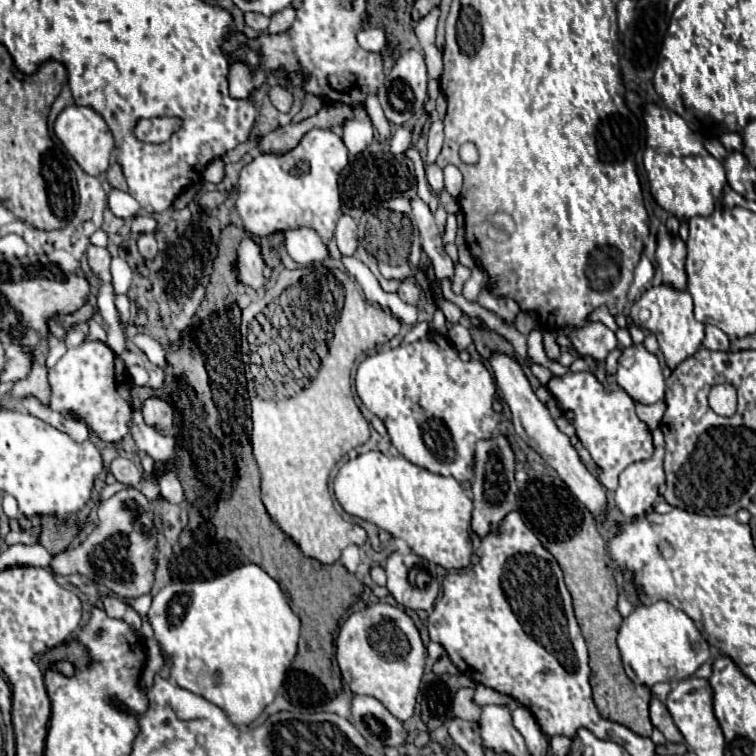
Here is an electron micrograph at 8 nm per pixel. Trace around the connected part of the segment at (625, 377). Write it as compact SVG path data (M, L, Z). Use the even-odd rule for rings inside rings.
M643 344L623 350L615 380L635 402L653 404L663 400L665 380L661 364L657 356L645 350Z

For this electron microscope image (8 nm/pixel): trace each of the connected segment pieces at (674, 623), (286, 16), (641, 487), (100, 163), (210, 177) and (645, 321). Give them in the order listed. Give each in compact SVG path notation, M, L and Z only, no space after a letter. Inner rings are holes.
M665 600L635 608L619 628L617 646L621 650L627 676L635 684L645 686L653 686L657 682L675 684L693 676L697 668L709 660L709 644L695 628L693 620Z
M289 6L277 14L271 16L271 24L269 24L269 34L279 34L279 32L285 32L295 20L295 10Z
M659 428L653 432L653 446L655 446L655 452L649 460L633 462L619 476L619 488L615 490L615 502L625 518L643 516L659 496L657 482L661 482L659 478L665 476L663 474L665 442L663 442L663 434Z
M67 106L57 116L53 130L55 130L55 136L61 140L61 144L65 146L65 150L75 158L75 162L87 174L101 176L107 172L109 162L111 162L111 150L113 150L115 142L113 142L113 134L111 134L109 126L95 110L83 108L83 106Z
M215 158L207 164L207 168L203 170L203 180L211 182L211 184L219 184L225 178L225 164L221 158Z
M659 284L645 290L645 294L631 306L631 318L639 328L649 330L657 338L665 362L671 370L679 362L695 354L701 348L701 342L705 338L705 324L697 322L693 316L691 294L687 290L677 290L669 284Z

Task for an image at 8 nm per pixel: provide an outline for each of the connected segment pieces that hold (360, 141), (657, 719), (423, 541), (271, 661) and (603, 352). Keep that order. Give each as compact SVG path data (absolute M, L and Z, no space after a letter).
M357 106L355 118L343 124L343 142L353 156L361 154L373 142L373 124L363 106Z
M653 698L651 704L649 704L649 716L651 716L653 726L655 726L657 730L661 730L663 736L665 736L669 742L681 742L681 740L683 740L681 732L679 732L677 726L673 724L673 718L671 718L669 710L667 710L665 704L659 702L657 698Z
M367 452L339 468L333 482L333 490L347 514L387 530L393 538L405 540L409 548L421 558L435 562L447 570L461 570L471 564L471 498L465 494L463 486L453 476L433 474L403 456L393 458L381 452Z
M245 564L225 576L205 582L171 582L155 594L147 620L155 640L171 662L171 678L185 690L191 690L213 702L237 726L251 724L273 702L287 670L297 654L301 622L289 608L279 584L259 566Z
M589 322L587 326L573 330L569 334L569 340L579 354L595 358L597 364L603 364L607 354L619 346L615 332L611 332L601 322Z

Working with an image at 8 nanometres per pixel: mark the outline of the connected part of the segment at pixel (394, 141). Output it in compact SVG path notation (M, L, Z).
M402 127L390 139L390 152L394 155L404 153L411 144L411 131Z

